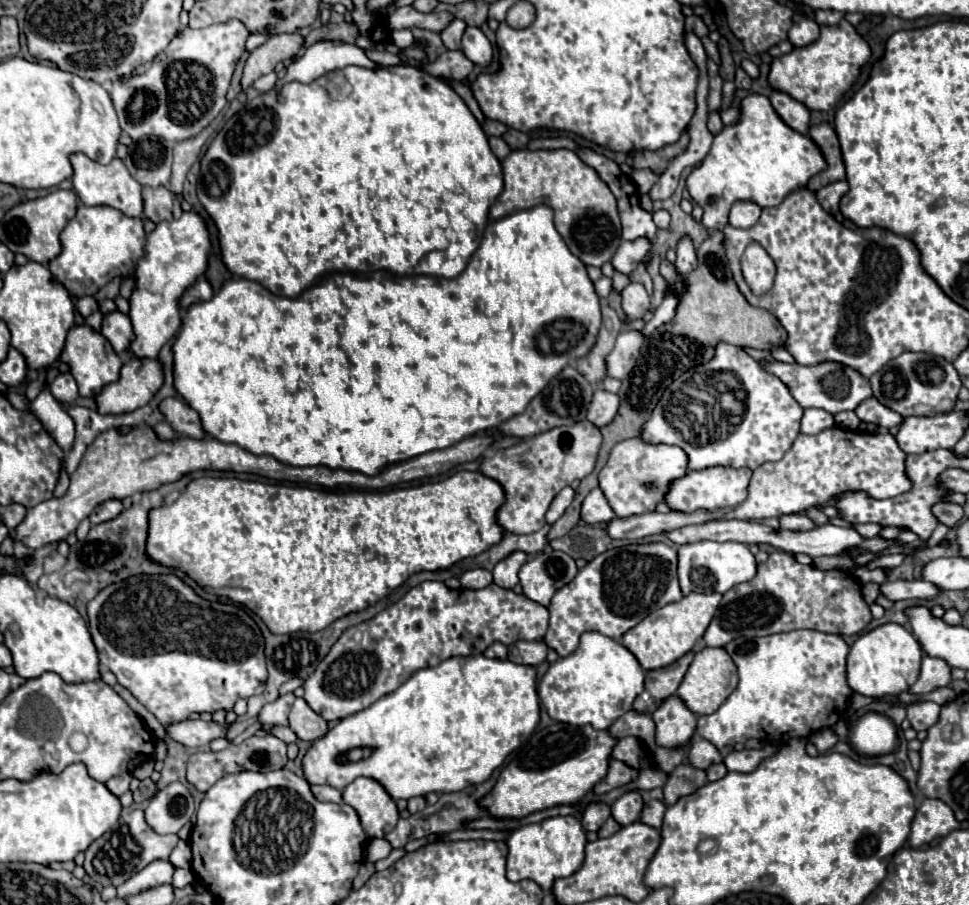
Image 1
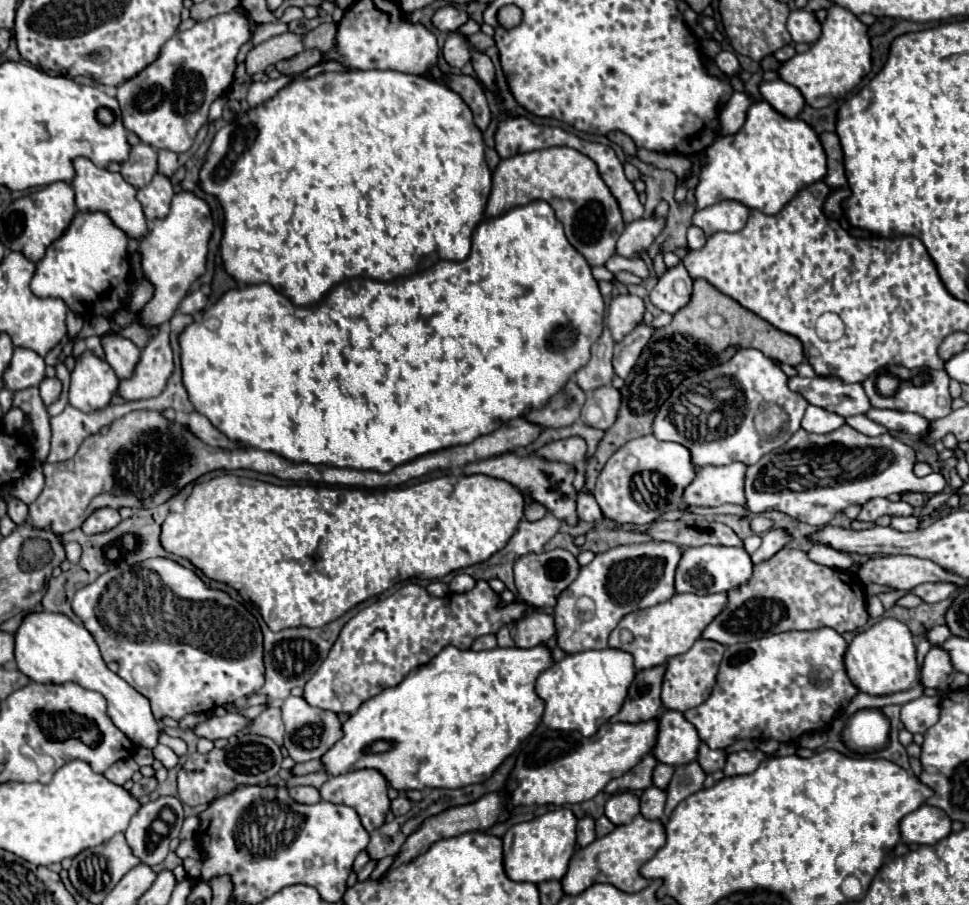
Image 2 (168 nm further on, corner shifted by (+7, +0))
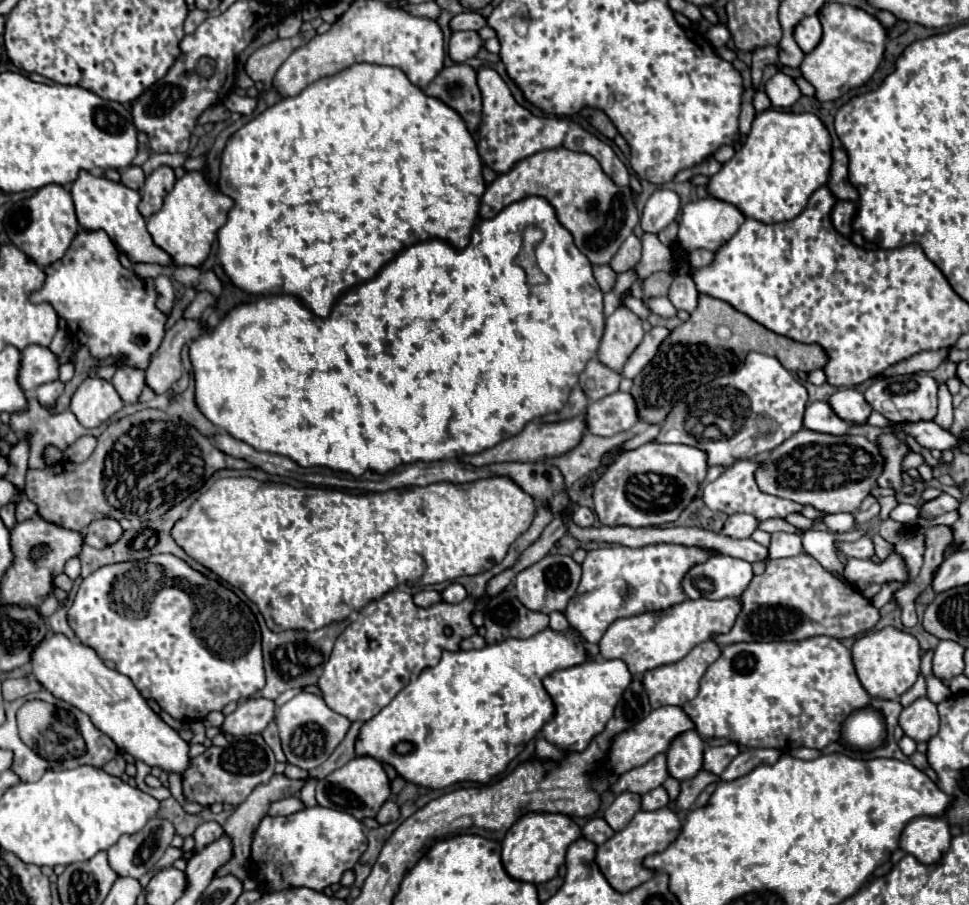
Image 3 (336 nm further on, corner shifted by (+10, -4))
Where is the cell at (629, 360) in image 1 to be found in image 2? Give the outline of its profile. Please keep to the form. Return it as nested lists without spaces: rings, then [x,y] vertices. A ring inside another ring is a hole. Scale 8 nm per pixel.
[[[640,323],[632,333],[628,333],[620,343],[614,345],[612,365],[614,365],[614,373],[618,377],[624,379],[630,373],[630,369],[638,361],[642,349],[646,347],[650,335],[652,335],[652,329],[648,325],[644,325],[644,323]]]

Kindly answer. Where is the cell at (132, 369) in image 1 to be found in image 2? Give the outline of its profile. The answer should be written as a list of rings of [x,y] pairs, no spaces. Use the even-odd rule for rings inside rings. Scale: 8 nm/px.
[[[168,325],[160,327],[156,335],[152,335],[146,347],[140,351],[140,361],[134,367],[132,377],[120,379],[116,395],[126,401],[150,399],[162,393],[168,377],[174,371],[174,357],[168,343]]]

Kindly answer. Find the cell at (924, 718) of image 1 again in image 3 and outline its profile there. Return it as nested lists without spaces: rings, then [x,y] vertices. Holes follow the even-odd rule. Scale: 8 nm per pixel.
[[[927,697],[917,699],[913,705],[905,707],[899,725],[905,731],[907,737],[919,741],[929,741],[937,731],[939,731],[939,715],[937,715],[937,705],[931,703]]]

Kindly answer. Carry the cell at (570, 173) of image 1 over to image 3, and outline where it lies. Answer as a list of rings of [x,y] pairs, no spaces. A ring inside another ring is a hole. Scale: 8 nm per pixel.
[[[563,147],[557,149],[549,149],[549,151],[539,151],[523,161],[519,161],[509,173],[499,175],[483,193],[483,207],[479,209],[479,215],[483,219],[483,213],[497,215],[501,209],[505,209],[507,205],[521,201],[529,195],[539,195],[545,197],[557,211],[559,221],[571,231],[571,235],[575,237],[575,245],[581,249],[581,253],[587,255],[587,259],[593,265],[605,265],[613,259],[613,255],[617,253],[617,249],[621,247],[621,243],[633,233],[635,225],[639,223],[639,213],[637,213],[637,205],[635,205],[635,197],[631,187],[619,187],[615,185],[601,169],[601,165],[597,163],[597,159],[589,153],[577,153],[577,151],[569,151]]]

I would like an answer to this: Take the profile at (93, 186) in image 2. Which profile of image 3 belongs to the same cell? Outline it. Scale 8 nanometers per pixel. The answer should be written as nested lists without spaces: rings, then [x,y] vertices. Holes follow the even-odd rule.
[[[81,171],[77,181],[71,187],[71,197],[75,203],[75,213],[77,213],[79,225],[85,231],[99,231],[99,229],[105,231],[109,235],[109,239],[113,241],[113,245],[121,253],[125,253],[131,263],[157,263],[161,267],[173,265],[173,257],[169,257],[169,253],[159,249],[153,243],[149,231],[145,229],[145,219],[137,211],[137,203],[141,201],[139,191],[127,189],[125,185],[109,181],[105,177],[95,177],[87,171]]]

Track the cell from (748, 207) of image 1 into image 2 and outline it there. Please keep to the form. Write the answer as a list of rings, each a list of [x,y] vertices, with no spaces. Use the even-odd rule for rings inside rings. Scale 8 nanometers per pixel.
[[[720,201],[712,207],[706,207],[698,213],[694,213],[692,223],[702,227],[706,235],[712,235],[716,231],[738,231],[746,225],[750,215],[750,209],[742,205],[740,201]]]

